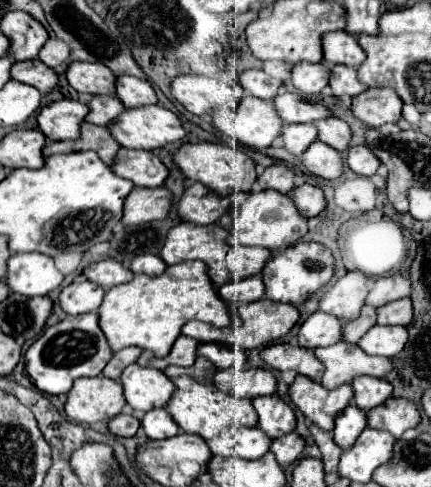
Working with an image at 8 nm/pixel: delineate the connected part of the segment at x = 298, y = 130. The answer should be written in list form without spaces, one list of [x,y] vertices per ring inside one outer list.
[[[284,125],[282,129],[282,143],[296,157],[300,157],[316,139],[318,131],[314,125]]]

